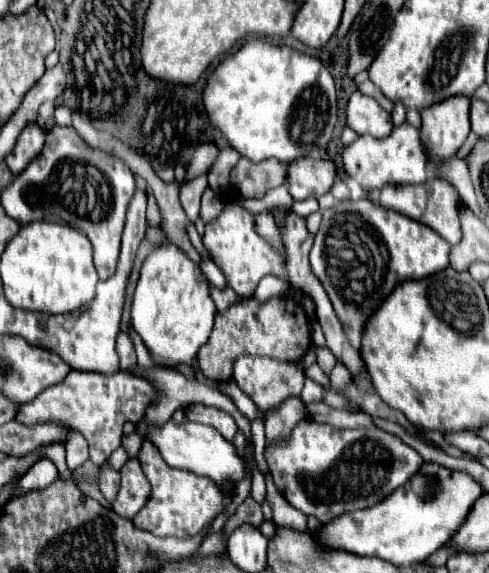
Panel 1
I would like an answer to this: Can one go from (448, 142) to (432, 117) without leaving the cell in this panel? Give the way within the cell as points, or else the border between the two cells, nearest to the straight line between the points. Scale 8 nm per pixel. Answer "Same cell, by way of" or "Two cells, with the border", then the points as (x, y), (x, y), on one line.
Same cell, by way of (447, 133)

